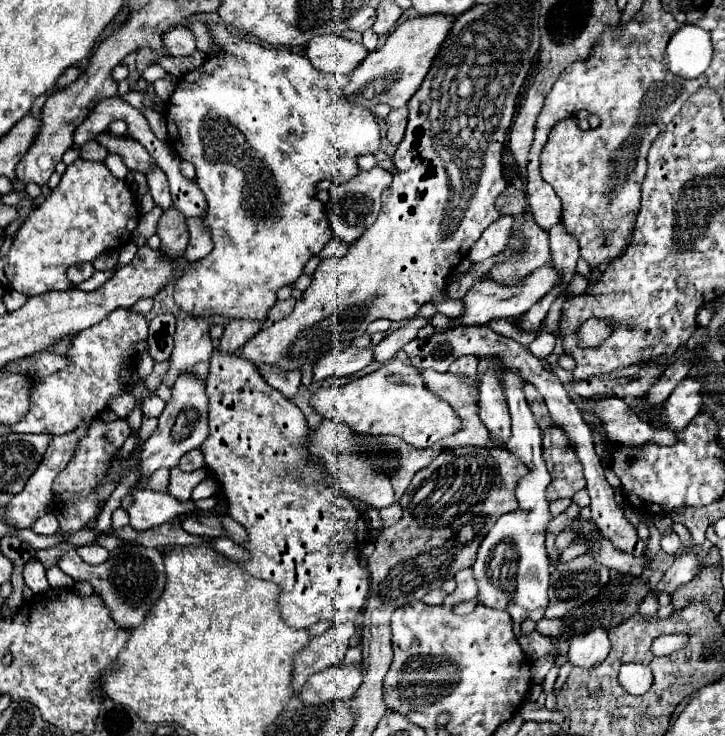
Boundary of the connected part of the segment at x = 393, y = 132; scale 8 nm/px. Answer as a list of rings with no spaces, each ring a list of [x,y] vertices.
[[[407,106],[403,108],[395,108],[389,112],[389,116],[385,118],[385,136],[389,140],[389,144],[397,146],[403,136],[405,136],[405,128],[407,128]]]

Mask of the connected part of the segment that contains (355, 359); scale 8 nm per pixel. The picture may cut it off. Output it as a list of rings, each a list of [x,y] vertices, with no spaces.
[[[345,348],[345,350],[333,350],[327,352],[313,368],[313,378],[323,380],[329,376],[347,376],[353,372],[363,370],[373,362],[373,350],[371,348]]]

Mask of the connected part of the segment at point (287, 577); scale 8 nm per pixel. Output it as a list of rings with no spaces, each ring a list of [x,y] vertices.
[[[213,352],[211,354],[211,368],[209,368],[209,376],[207,376],[207,394],[211,400],[211,414],[209,414],[209,438],[199,446],[201,454],[205,456],[205,466],[215,474],[217,482],[223,486],[223,492],[227,496],[229,502],[229,514],[231,518],[235,518],[241,526],[245,526],[249,538],[245,548],[251,552],[251,562],[239,562],[243,564],[243,568],[247,568],[247,572],[251,572],[253,576],[259,576],[263,580],[271,580],[275,584],[279,584],[283,588],[283,596],[279,600],[279,610],[283,612],[283,618],[287,620],[287,624],[291,624],[293,628],[309,628],[319,620],[333,620],[333,622],[347,622],[353,620],[367,598],[369,592],[369,572],[361,566],[359,562],[359,554],[367,542],[367,520],[363,518],[363,514],[359,514],[359,510],[351,504],[351,498],[343,498],[343,494],[339,494],[337,490],[333,490],[331,486],[321,486],[321,484],[297,484],[291,476],[295,476],[297,468],[305,466],[311,460],[311,454],[307,450],[307,434],[311,432],[307,426],[305,416],[301,414],[301,410],[289,402],[283,394],[275,392],[275,388],[271,388],[263,376],[257,372],[257,368],[253,364],[249,364],[249,360],[245,360],[239,354],[227,354],[227,352]]]

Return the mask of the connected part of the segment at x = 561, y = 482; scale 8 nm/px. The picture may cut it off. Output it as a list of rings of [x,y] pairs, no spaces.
[[[551,424],[543,432],[543,458],[547,470],[551,472],[551,484],[547,488],[547,498],[571,498],[577,490],[585,488],[583,464],[571,446],[571,440],[557,424]]]

